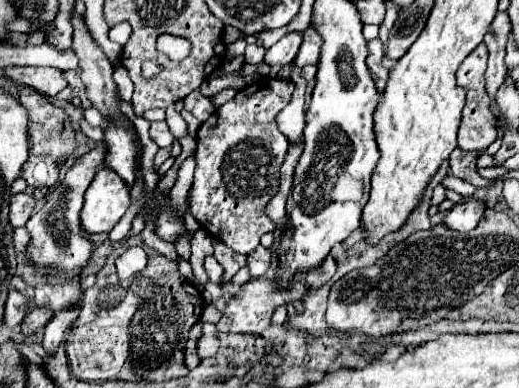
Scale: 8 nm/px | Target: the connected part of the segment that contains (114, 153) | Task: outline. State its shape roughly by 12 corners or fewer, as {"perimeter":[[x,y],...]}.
{"perimeter":[[104,125],[104,165],[132,187],[134,145],[126,127]]}

